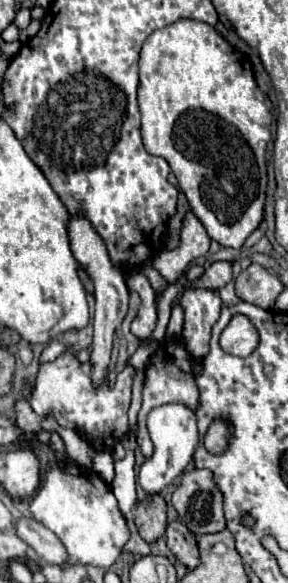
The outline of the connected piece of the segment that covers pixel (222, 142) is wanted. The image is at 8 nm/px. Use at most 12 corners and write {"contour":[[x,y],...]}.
{"contour":[[176,20],[140,52],[142,140],[242,248],[272,102],[248,56]]}

